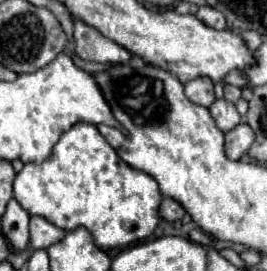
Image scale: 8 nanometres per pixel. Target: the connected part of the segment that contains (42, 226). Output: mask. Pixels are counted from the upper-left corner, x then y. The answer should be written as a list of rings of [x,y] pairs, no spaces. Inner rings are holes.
[[[31,216],[29,232],[31,232],[31,246],[35,250],[45,250],[65,236],[65,230],[57,228],[55,224],[51,224],[41,216]]]

